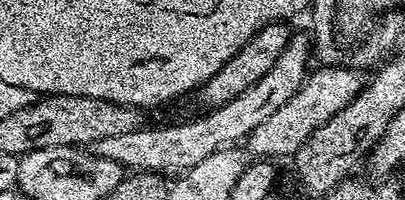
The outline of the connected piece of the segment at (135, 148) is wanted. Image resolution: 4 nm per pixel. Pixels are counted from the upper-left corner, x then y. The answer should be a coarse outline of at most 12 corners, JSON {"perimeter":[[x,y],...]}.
{"perimeter":[[313,42],[192,122],[90,144],[135,172],[179,176],[239,144],[301,88]]}

